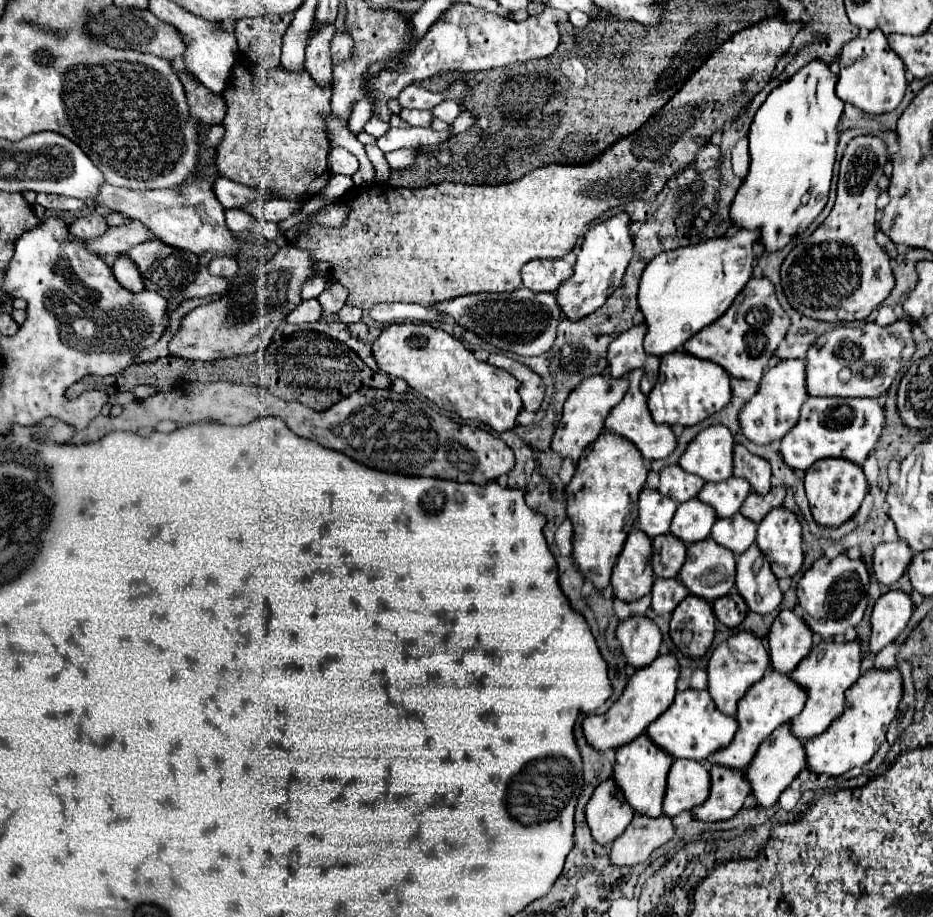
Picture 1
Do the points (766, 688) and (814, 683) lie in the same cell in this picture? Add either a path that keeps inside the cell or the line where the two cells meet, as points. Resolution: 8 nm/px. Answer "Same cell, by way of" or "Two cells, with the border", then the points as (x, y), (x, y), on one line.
Two cells, with the border (790, 675), (794, 682), (805, 688), (807, 692), (807, 700), (802, 712), (795, 718), (792, 718), (790, 723)

